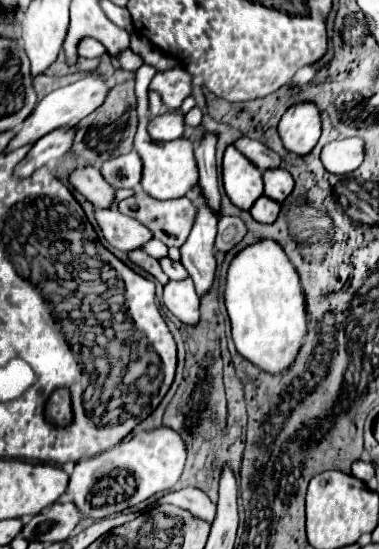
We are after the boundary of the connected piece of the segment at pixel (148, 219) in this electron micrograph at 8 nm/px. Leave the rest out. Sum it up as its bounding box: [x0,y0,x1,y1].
[118,190,198,248]

